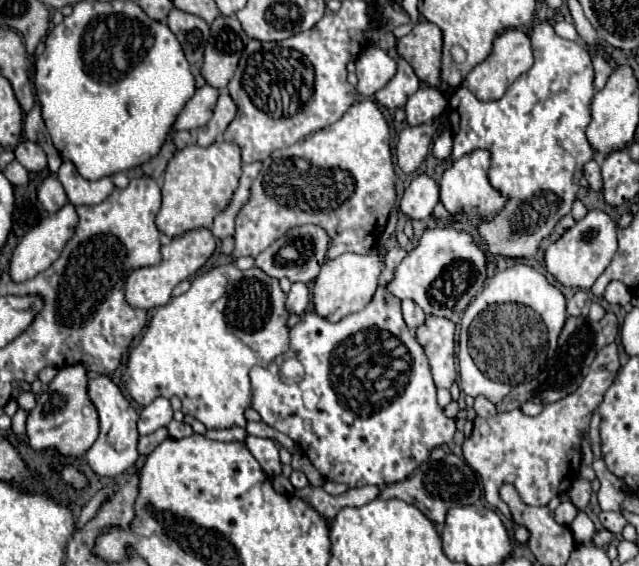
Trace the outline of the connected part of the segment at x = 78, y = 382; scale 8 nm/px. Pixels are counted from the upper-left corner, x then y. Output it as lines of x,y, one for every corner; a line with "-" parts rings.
82,364
62,368
56,374
56,378
48,384
48,388
38,396
36,408
28,416
26,434
30,438
30,446
32,446
34,452
56,452
64,458
80,458
82,454
88,452
88,448
98,438
98,414
96,414
96,408
86,394
86,370
84,370

